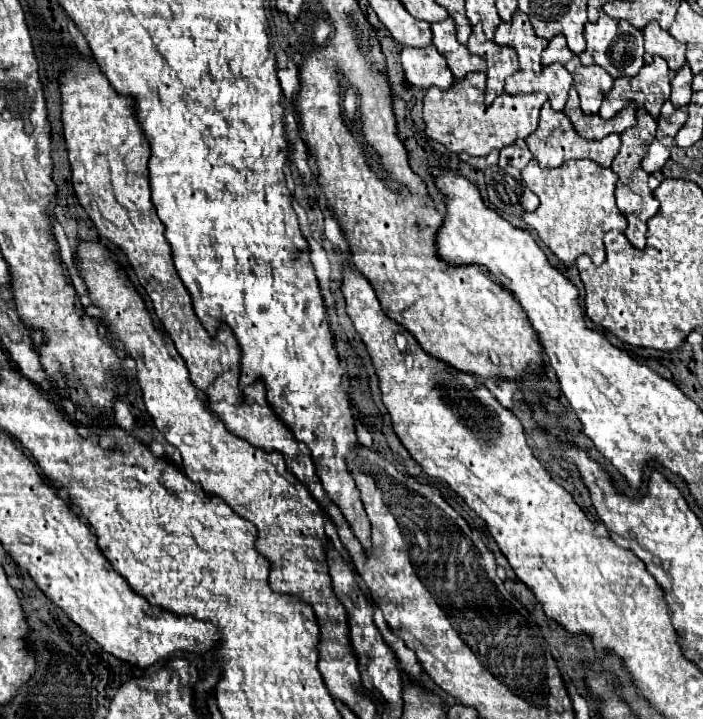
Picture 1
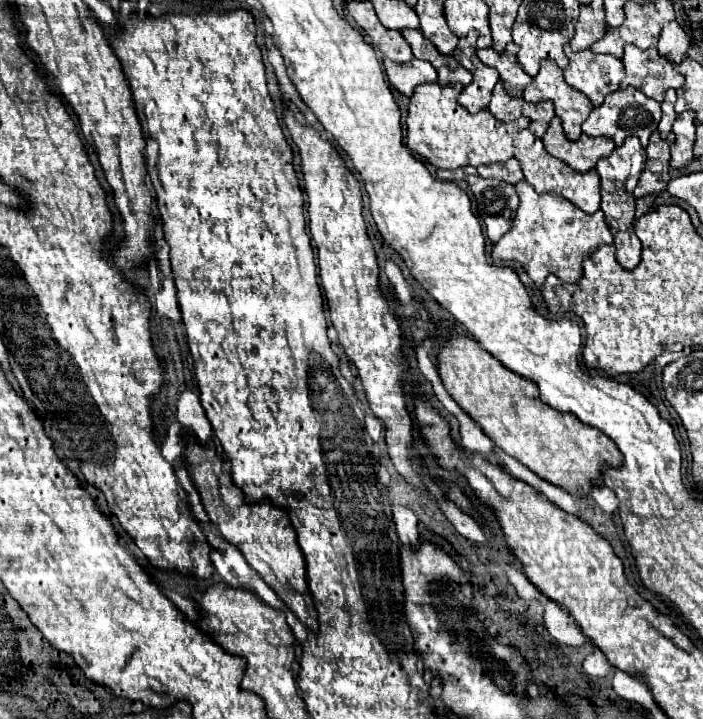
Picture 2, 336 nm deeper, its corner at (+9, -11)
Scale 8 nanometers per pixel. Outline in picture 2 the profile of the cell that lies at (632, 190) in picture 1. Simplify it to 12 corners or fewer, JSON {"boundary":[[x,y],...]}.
{"boundary":[[638,136],[600,158],[602,210],[616,260],[640,262],[632,190],[644,168]]}

